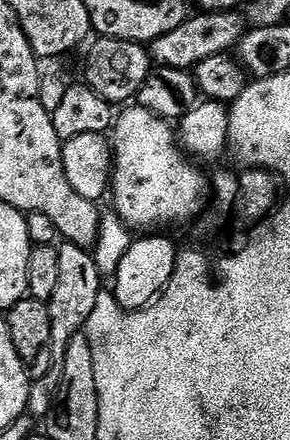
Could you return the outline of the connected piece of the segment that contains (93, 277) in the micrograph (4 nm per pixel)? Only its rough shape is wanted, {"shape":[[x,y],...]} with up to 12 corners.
{"shape":[[58,246],[49,303],[52,365],[32,382],[28,414],[46,418],[63,374],[65,347],[84,332],[105,285],[94,256]]}

